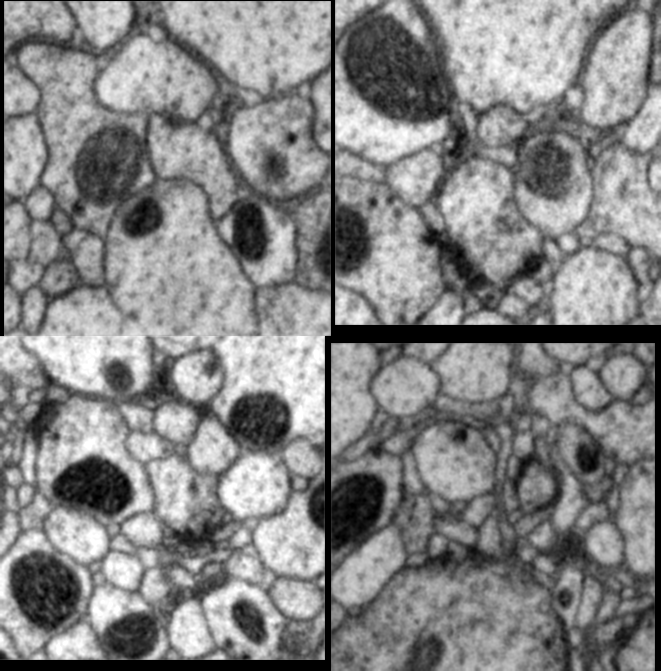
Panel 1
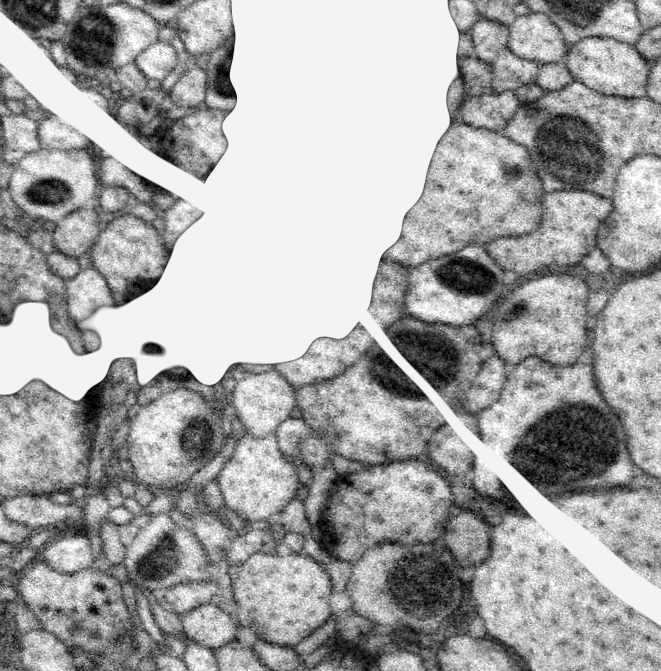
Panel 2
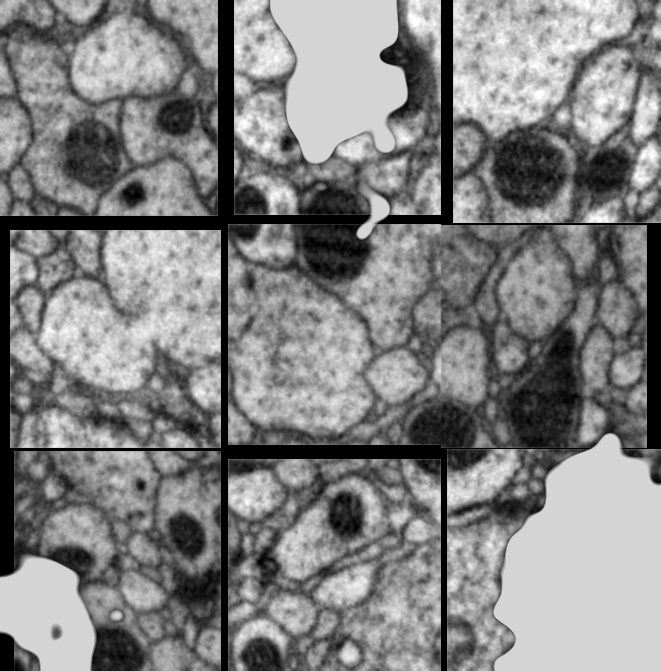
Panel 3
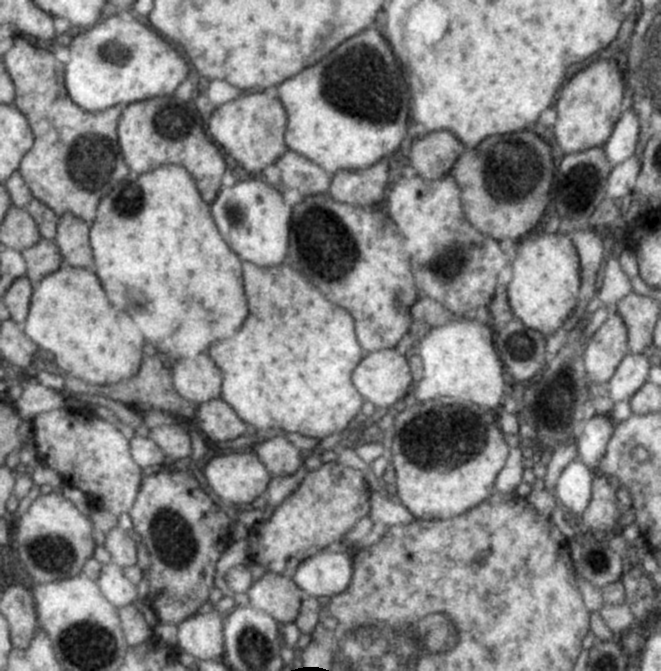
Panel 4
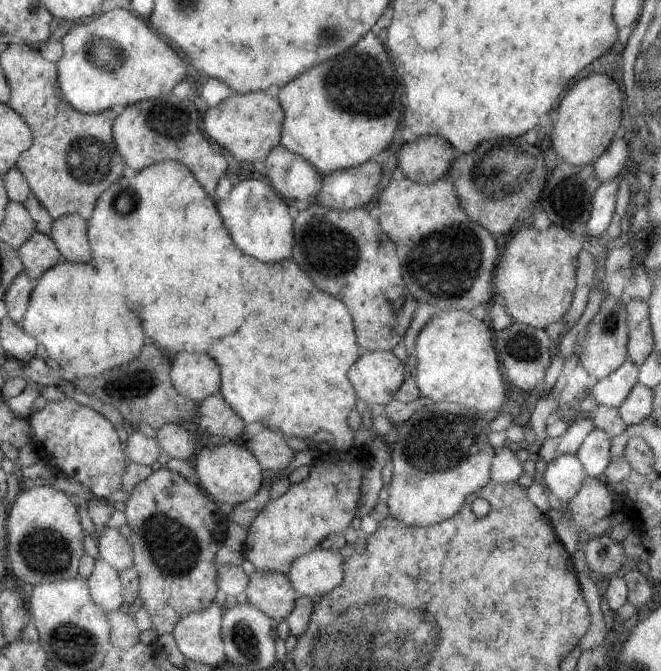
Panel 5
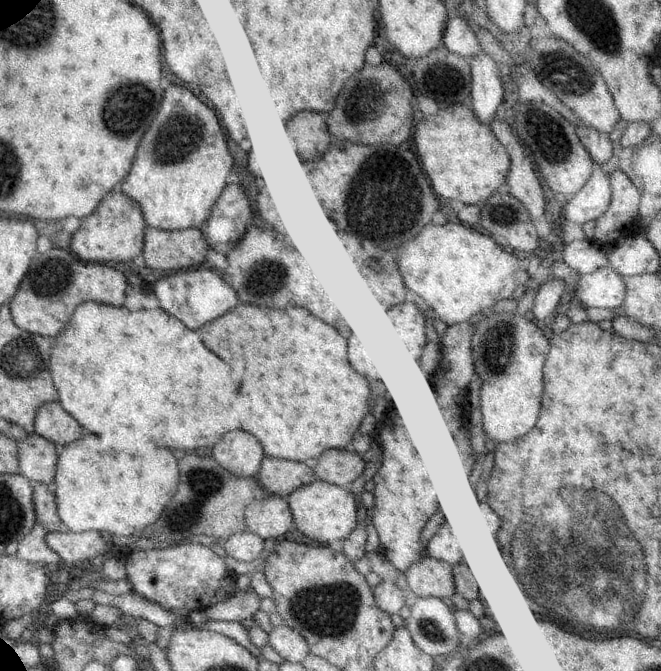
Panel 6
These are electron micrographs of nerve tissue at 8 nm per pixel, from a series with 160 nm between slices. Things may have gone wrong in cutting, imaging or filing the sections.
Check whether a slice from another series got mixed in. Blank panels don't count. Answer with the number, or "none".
none

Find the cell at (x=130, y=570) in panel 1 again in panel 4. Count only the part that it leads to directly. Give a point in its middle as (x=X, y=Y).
(x=115, y=587)

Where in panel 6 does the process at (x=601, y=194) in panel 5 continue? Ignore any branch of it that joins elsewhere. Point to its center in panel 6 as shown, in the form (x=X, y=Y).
(x=488, y=93)

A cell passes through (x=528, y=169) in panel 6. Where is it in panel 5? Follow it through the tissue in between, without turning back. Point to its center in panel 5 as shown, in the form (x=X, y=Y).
(x=585, y=265)

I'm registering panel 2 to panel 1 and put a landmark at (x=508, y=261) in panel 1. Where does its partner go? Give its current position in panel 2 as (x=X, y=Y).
(x=337, y=528)

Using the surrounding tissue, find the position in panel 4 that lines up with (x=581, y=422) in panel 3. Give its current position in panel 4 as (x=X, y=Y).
(x=596, y=421)

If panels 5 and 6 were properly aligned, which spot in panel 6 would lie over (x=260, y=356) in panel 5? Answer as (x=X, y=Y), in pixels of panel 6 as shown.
(x=277, y=402)

